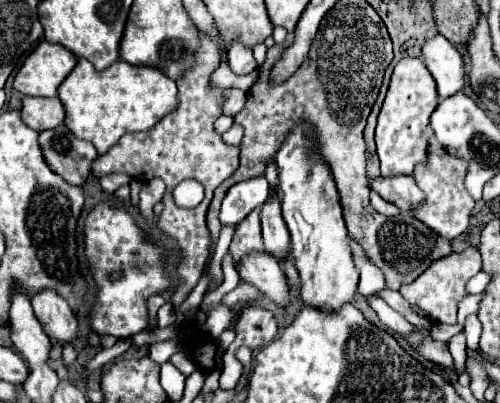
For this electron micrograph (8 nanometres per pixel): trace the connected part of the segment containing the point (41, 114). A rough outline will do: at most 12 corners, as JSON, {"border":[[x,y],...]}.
{"border":[[23,98],[21,120],[37,130],[63,122],[59,98]]}

